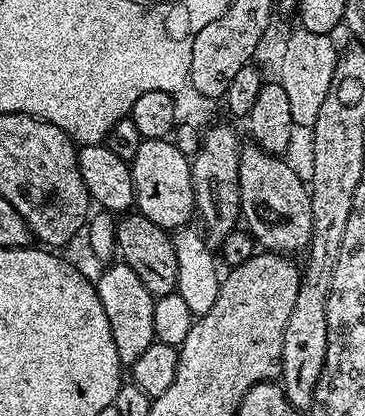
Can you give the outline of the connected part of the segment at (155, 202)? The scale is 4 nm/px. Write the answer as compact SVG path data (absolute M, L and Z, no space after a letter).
M171 138L144 139L138 145L138 153L130 160L132 184L136 201L135 210L145 215L154 225L171 233L178 227L189 226L193 222L196 202L192 184L192 165L189 156L182 154Z

